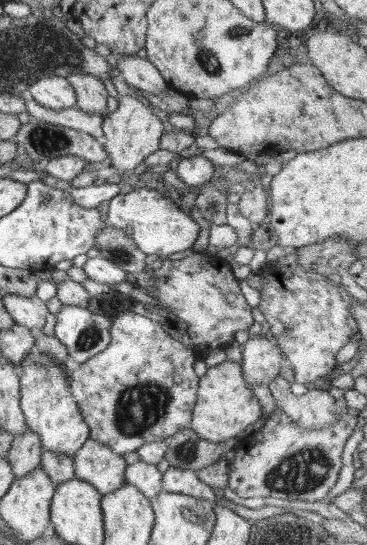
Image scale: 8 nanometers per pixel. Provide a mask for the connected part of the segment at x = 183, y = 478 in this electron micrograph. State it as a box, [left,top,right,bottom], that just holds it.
[161,466,217,505]

